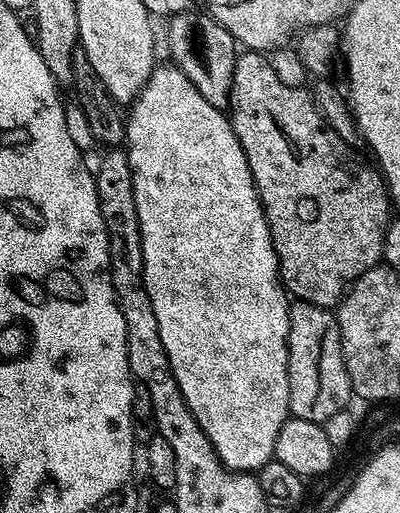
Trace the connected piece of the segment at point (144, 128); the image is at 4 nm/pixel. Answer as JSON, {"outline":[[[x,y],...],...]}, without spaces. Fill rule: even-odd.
{"outline":[[[155,66],[144,89],[129,108],[126,119],[124,150],[130,158],[132,185],[136,197],[136,217],[140,221],[140,237],[137,242],[142,253],[142,280],[152,301],[152,313],[156,313],[156,325],[160,329],[160,341],[164,341],[164,353],[168,353],[168,361],[176,377],[176,385],[180,385],[180,393],[184,393],[184,401],[192,417],[196,417],[200,429],[204,429],[208,441],[212,441],[220,461],[228,470],[257,473],[269,459],[274,458],[276,437],[282,426],[286,424],[286,420],[291,418],[288,377],[291,304],[286,303],[288,292],[282,286],[278,273],[278,255],[274,251],[274,242],[270,240],[270,226],[266,223],[262,199],[258,195],[246,154],[236,137],[227,112],[216,105],[208,105],[208,101],[200,97],[200,89],[196,89],[196,85],[192,85],[192,81],[184,77],[179,67],[165,66]]]}

